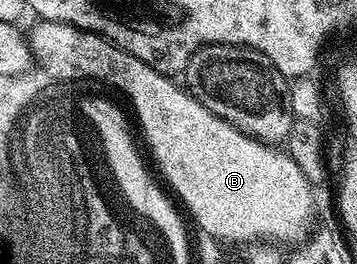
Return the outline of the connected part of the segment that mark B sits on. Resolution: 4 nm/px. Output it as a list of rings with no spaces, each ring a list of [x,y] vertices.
[[[67,22],[35,23],[30,34],[30,54],[48,69],[47,76],[61,83],[75,83],[78,78],[105,78],[116,90],[121,90],[132,101],[136,118],[144,129],[144,138],[151,157],[164,173],[163,181],[172,185],[171,193],[184,201],[183,209],[192,213],[192,218],[207,233],[207,237],[222,237],[228,244],[248,242],[251,238],[292,238],[308,222],[312,210],[313,187],[302,176],[298,164],[283,149],[265,144],[234,128],[225,118],[214,116],[183,85],[175,86],[167,74],[160,74],[150,64],[138,60],[121,46],[115,46],[107,38],[90,30],[79,30]]]

